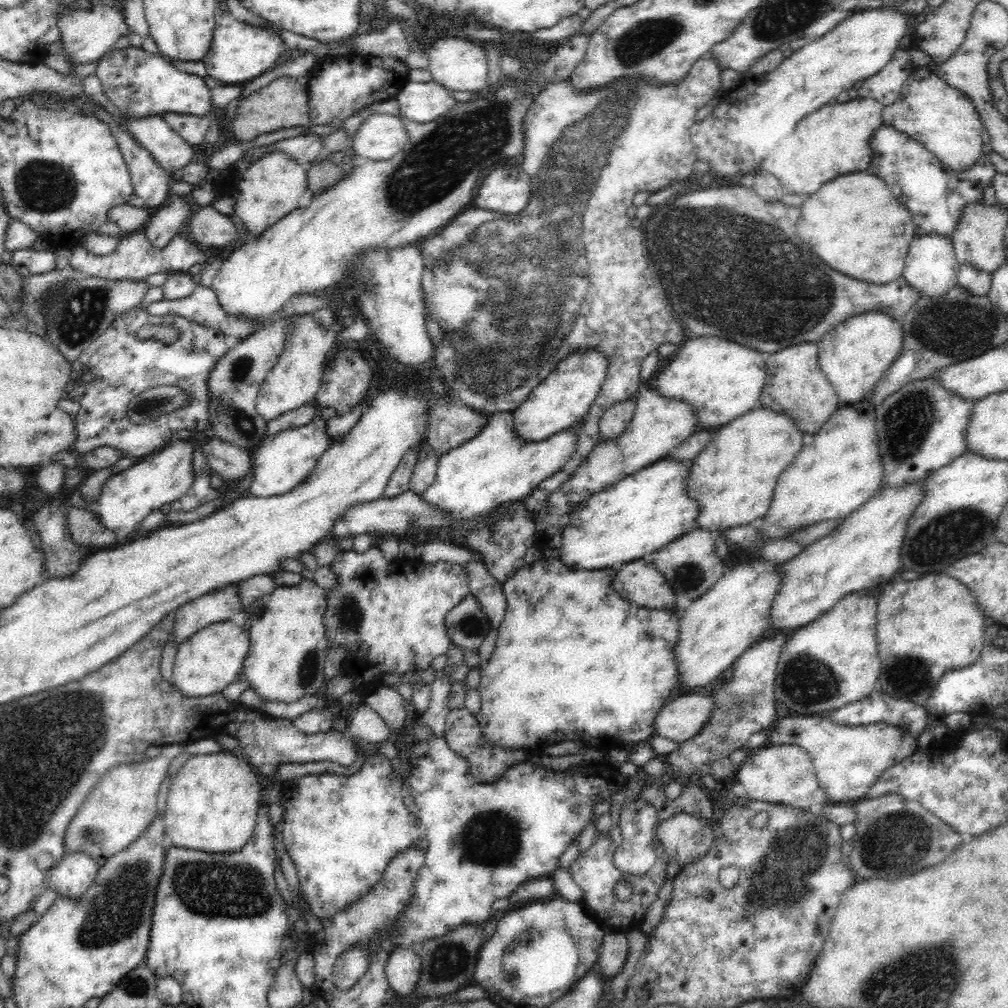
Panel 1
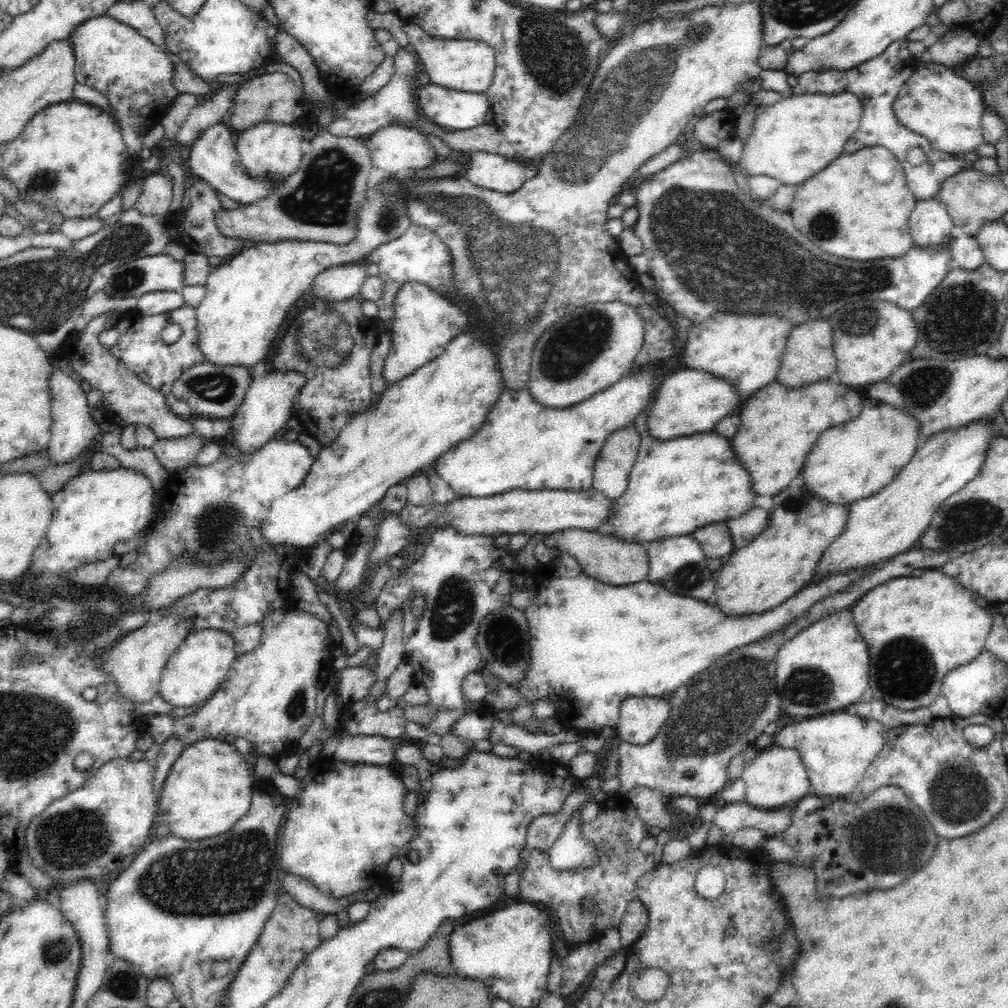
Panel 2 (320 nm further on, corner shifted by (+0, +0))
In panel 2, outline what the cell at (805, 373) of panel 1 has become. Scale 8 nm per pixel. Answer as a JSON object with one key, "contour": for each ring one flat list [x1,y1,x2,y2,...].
{"contour":[[816,318,798,323,788,335,777,381,787,388,800,388,804,384,835,377,837,358,833,352,833,332,826,318]]}

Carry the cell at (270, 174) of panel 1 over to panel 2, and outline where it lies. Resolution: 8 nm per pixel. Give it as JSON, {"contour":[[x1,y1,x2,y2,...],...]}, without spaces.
{"contour":[[262,120,246,130,235,131,234,141,242,164,250,176,269,176,269,178,287,178,296,172,305,151,304,140,298,126,294,123,270,122]]}

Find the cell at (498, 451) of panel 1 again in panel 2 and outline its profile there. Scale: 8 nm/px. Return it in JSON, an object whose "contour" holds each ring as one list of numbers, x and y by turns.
{"contour":[[655,363,646,364,640,366,640,368,633,367,628,374,624,374,618,382,609,386,606,390,602,390,599,393,596,392,596,394,592,394,592,397,588,398,588,400,574,404,574,406,560,409,538,403,536,399,532,397,527,388,522,390,512,390,506,387,500,393,500,400,496,402,496,406,492,408,492,412,488,414,488,418,484,421,482,428,478,430,478,434,476,434,474,438,464,440,464,442,460,442,456,447,441,454,432,466,429,466,428,470,432,470,432,472,438,474,438,476,448,484,455,494,459,494,459,496,462,497,491,497,516,488,530,491,540,489,587,491,589,488,592,488,596,457,600,450,602,450,602,446,606,444,608,438,610,438,612,434,618,432,618,430,624,430,624,428,628,428,628,426,636,426,636,418,649,410,649,406,654,398,653,394,658,388,656,382,654,382,654,366,656,366]]}

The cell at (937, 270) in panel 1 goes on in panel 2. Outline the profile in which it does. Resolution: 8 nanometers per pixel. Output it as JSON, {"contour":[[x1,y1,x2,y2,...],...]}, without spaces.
{"contour":[[928,198,927,200,917,200,912,208,908,220,908,233,913,238,913,244,918,246,940,246,946,244,948,238,954,235,956,224,952,220,947,206,938,200,938,198]]}

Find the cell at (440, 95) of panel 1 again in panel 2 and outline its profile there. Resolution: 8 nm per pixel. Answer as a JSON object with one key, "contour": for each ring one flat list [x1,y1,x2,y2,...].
{"contour":[[437,84,416,87,418,109,447,130,468,130,487,122,487,94,452,90]]}

